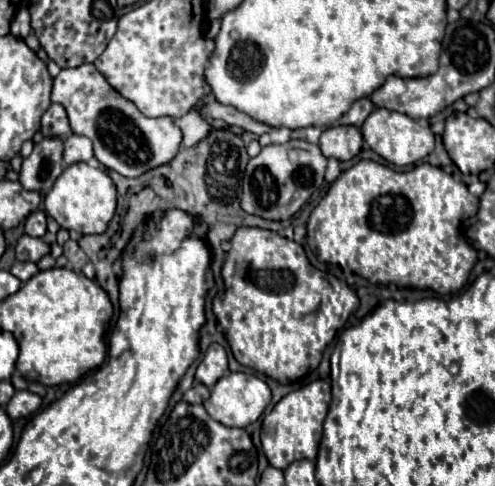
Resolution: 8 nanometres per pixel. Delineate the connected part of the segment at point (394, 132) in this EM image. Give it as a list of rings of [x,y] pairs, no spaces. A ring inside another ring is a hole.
[[[374,109],[370,113],[370,117],[364,121],[364,125],[360,127],[360,131],[362,131],[362,137],[368,143],[368,147],[396,167],[412,165],[412,163],[424,159],[434,149],[434,135],[430,133],[430,129],[424,121],[412,119],[404,113],[390,111],[390,109]]]

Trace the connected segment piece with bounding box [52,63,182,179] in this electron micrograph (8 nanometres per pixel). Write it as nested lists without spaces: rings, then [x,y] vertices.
[[[92,63],[64,67],[54,79],[52,101],[64,105],[72,131],[92,141],[94,157],[104,167],[124,177],[134,179],[150,169],[170,163],[182,147],[182,131],[172,117],[144,117],[132,101],[124,99],[108,85],[104,75]]]

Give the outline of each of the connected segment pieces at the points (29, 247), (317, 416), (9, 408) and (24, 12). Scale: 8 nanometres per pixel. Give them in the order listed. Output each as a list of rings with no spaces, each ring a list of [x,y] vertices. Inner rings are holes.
[[[22,235],[16,245],[16,261],[32,261],[38,263],[44,255],[50,253],[50,245],[46,245],[42,239],[34,239],[28,235]]]
[[[318,379],[288,393],[274,405],[274,409],[262,421],[262,449],[272,467],[286,469],[296,459],[316,459],[322,439],[322,423],[328,415],[328,403],[330,383]]]
[[[16,391],[12,401],[6,405],[6,413],[10,419],[20,419],[20,417],[28,417],[34,415],[40,409],[42,399],[36,393],[30,391]]]
[[[20,7],[12,25],[10,25],[10,33],[18,39],[26,39],[28,33],[30,33],[30,15],[28,15],[28,9],[26,7]]]

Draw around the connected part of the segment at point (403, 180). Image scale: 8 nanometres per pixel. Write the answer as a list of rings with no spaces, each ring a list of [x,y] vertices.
[[[358,161],[356,165],[352,165],[350,169],[346,169],[328,189],[326,197],[316,205],[316,209],[310,213],[310,219],[308,219],[308,245],[310,249],[314,251],[314,255],[318,257],[318,261],[338,265],[345,275],[350,275],[354,278],[358,276],[364,279],[364,286],[367,286],[367,282],[370,284],[382,284],[388,285],[394,283],[394,285],[400,285],[400,287],[416,287],[416,289],[432,289],[440,295],[448,295],[448,293],[456,293],[460,291],[466,281],[468,281],[468,275],[476,263],[476,249],[470,247],[462,228],[463,220],[473,217],[478,211],[478,197],[472,195],[468,191],[468,186],[462,181],[456,181],[452,175],[444,173],[440,167],[434,167],[430,163],[422,163],[418,167],[414,167],[412,171],[394,171],[386,165],[380,165],[376,161]]]

